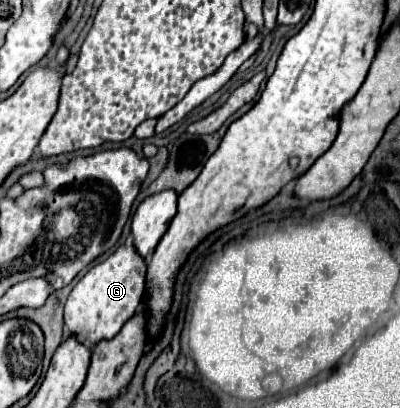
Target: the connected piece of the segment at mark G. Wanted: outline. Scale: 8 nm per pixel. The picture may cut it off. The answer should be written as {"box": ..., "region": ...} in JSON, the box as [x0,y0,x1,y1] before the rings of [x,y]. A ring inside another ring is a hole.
{"box":[65,238,147,346],"region":[[[129,238],[107,260],[95,264],[71,290],[65,302],[65,334],[75,334],[79,342],[95,346],[103,338],[113,338],[137,312],[147,280],[147,262]]]}

